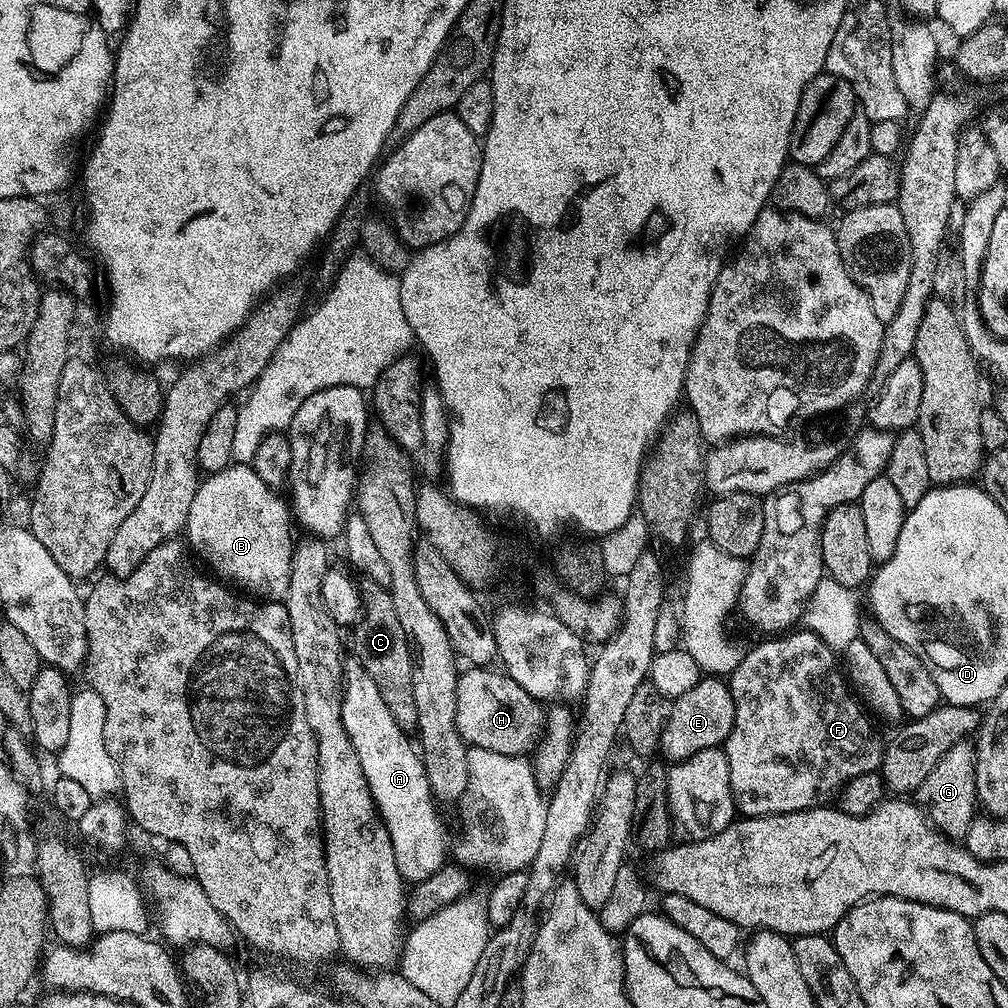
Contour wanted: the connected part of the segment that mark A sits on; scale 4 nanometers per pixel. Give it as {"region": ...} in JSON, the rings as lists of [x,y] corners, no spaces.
{"region":[[[364,667],[356,668],[352,672],[352,680],[356,680],[356,692],[348,696],[348,704],[340,702],[340,716],[344,723],[346,734],[358,754],[358,762],[362,766],[362,774],[366,774],[368,789],[372,795],[372,801],[376,803],[376,810],[384,828],[390,834],[390,842],[394,846],[394,862],[398,862],[398,870],[405,881],[419,882],[430,878],[446,862],[444,856],[448,852],[448,840],[444,837],[444,824],[440,821],[441,809],[438,801],[432,795],[432,787],[426,778],[426,770],[421,753],[417,745],[408,741],[405,729],[390,714],[390,706],[382,698],[378,686],[374,686],[374,678],[364,672]]]}

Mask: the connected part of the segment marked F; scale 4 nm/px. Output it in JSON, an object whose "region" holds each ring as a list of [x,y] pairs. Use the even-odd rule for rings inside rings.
{"region":[[[792,630],[787,634],[777,635],[775,638],[761,639],[764,641],[757,648],[752,648],[749,652],[745,651],[741,655],[740,664],[730,674],[730,687],[736,709],[734,710],[734,726],[722,747],[726,754],[726,762],[730,762],[732,801],[736,804],[737,813],[744,818],[749,816],[777,816],[783,812],[797,812],[807,808],[823,808],[831,805],[837,799],[838,793],[844,785],[854,778],[858,778],[858,774],[877,771],[883,762],[886,740],[876,733],[876,728],[872,725],[873,717],[865,711],[861,701],[854,695],[853,689],[846,683],[846,676],[841,665],[840,668],[836,665],[837,653],[833,652],[830,646],[826,646],[826,642],[822,642],[822,638],[815,632],[811,630],[796,631]]]}

